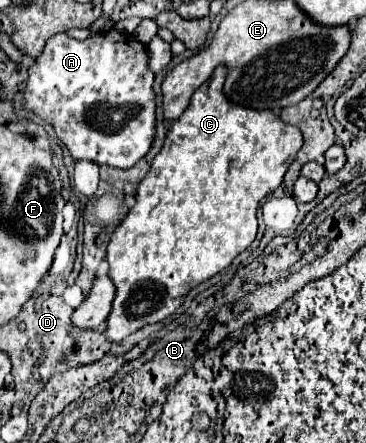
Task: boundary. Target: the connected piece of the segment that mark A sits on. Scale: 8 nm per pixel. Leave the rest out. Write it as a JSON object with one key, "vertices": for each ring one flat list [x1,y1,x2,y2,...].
{"vertices":[[107,30,91,34,85,40,57,34,49,38,45,50,29,68,29,82,25,88,27,108,53,124,61,142,69,148,73,160,91,160,113,168,135,166,151,148,155,140,155,74,149,68,149,48,131,34]]}

